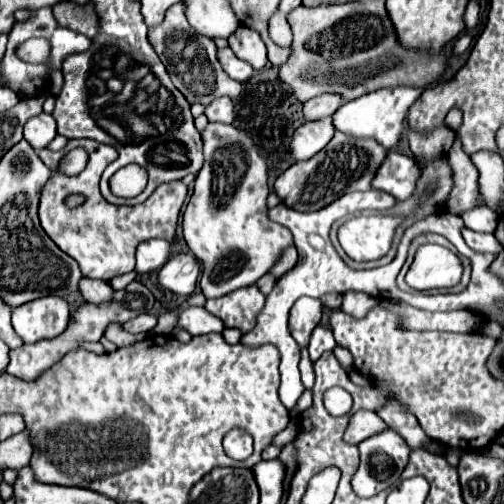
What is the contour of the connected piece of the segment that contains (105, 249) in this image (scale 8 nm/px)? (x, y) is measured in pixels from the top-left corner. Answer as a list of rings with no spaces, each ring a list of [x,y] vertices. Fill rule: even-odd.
[[[71,139],[61,151],[53,153],[49,149],[43,149],[39,157],[51,169],[51,179],[45,183],[41,191],[41,203],[39,203],[41,227],[61,251],[65,251],[69,257],[73,257],[79,263],[79,269],[85,277],[109,281],[115,275],[129,273],[135,269],[135,249],[141,241],[149,241],[155,237],[173,241],[179,211],[187,197],[187,187],[181,181],[159,185],[157,191],[153,191],[153,195],[141,205],[117,207],[117,205],[107,203],[103,195],[99,193],[101,173],[105,171],[109,163],[113,163],[119,157],[113,147],[91,141],[91,139]],[[75,147],[85,149],[89,153],[89,161],[87,161],[87,167],[79,175],[69,177],[69,175],[59,173],[57,167],[59,167],[59,161]],[[69,193],[83,193],[87,201],[81,207],[69,209],[65,205],[65,197]]]

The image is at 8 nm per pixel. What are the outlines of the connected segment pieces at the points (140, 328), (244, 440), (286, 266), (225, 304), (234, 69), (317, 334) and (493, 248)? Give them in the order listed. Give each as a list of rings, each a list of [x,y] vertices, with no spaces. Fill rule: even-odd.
[[[141,313],[135,319],[131,319],[129,323],[125,323],[123,329],[129,331],[129,333],[147,333],[147,331],[151,331],[155,327],[155,323],[157,323],[157,317],[155,315]]]
[[[231,429],[223,439],[223,447],[231,459],[243,461],[253,453],[253,439],[245,429]]]
[[[289,247],[289,251],[285,251],[285,255],[281,255],[281,259],[279,259],[277,267],[273,267],[271,275],[275,275],[275,277],[279,279],[279,277],[281,277],[281,275],[285,275],[287,271],[291,271],[291,267],[295,265],[295,259],[291,257],[291,253],[297,253],[297,251],[295,251],[295,247]]]
[[[243,287],[241,291],[233,291],[219,299],[209,299],[205,309],[219,317],[225,327],[235,327],[241,333],[249,333],[255,327],[257,315],[263,309],[265,297],[263,293],[253,287]]]
[[[229,47],[217,49],[217,59],[219,59],[223,71],[239,83],[245,83],[253,75],[253,67],[249,67],[249,63],[245,63],[245,61],[237,59]]]
[[[317,325],[317,327],[313,329],[311,341],[309,341],[309,355],[311,355],[311,361],[317,361],[323,351],[331,351],[335,345],[337,345],[337,343],[335,343],[335,339],[333,339],[331,329]]]
[[[463,227],[463,239],[477,253],[493,253],[493,255],[497,255],[497,253],[503,251],[501,243],[491,233],[475,233],[475,231]]]

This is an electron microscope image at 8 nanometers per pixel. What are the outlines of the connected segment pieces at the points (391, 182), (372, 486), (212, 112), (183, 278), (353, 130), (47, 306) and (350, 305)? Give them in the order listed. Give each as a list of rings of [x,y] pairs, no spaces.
[[[387,151],[385,163],[377,169],[371,187],[391,193],[397,201],[405,201],[413,193],[417,177],[419,167],[411,157],[397,151]]]
[[[391,429],[383,431],[381,435],[373,435],[373,437],[365,439],[363,443],[359,443],[359,451],[361,451],[361,465],[351,481],[351,485],[359,497],[373,497],[379,491],[395,485],[399,481],[405,465],[409,463],[409,453],[411,453],[405,439]]]
[[[219,97],[213,99],[205,107],[205,115],[209,121],[219,121],[219,123],[233,123],[233,103],[229,97]]]
[[[175,253],[167,259],[167,263],[159,269],[157,281],[165,289],[173,291],[175,295],[189,297],[195,291],[197,277],[199,277],[199,261],[189,253]]]
[[[393,87],[393,89],[381,89],[381,91],[367,93],[363,97],[343,103],[339,111],[333,115],[333,127],[351,137],[375,139],[385,149],[391,149],[399,143],[403,127],[405,127],[407,111],[417,101],[419,93],[421,89],[415,89],[415,87]]]
[[[41,297],[13,309],[13,329],[25,343],[53,339],[65,331],[69,305],[63,297]]]
[[[349,291],[343,295],[343,305],[341,309],[347,313],[347,315],[353,315],[355,319],[361,319],[367,315],[369,309],[373,309],[379,301],[377,299],[371,299],[369,295],[365,293],[359,293],[359,291]]]

